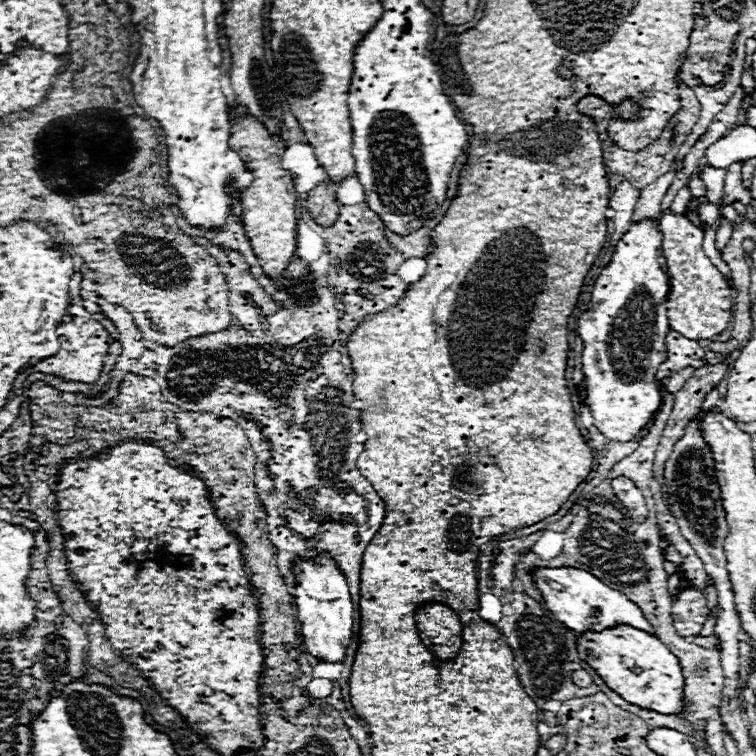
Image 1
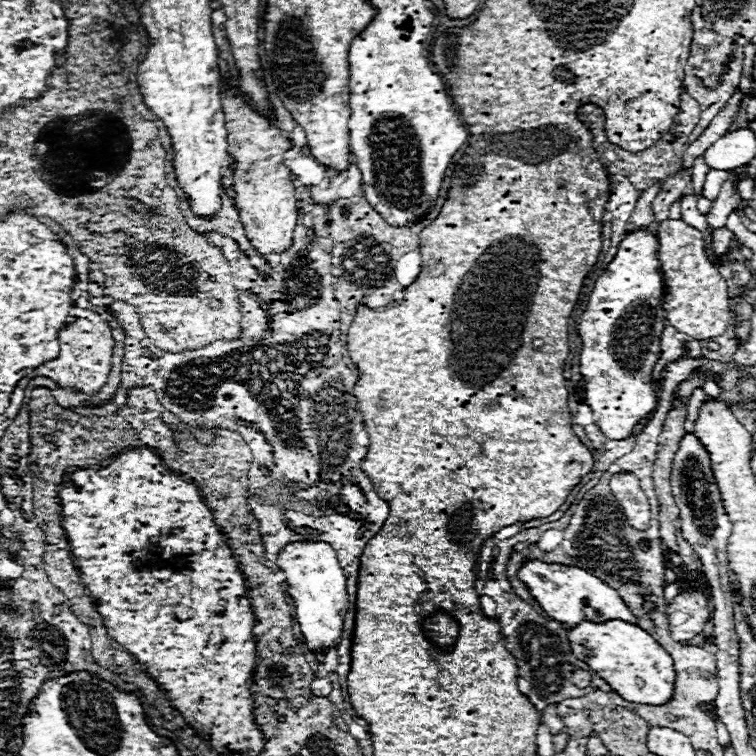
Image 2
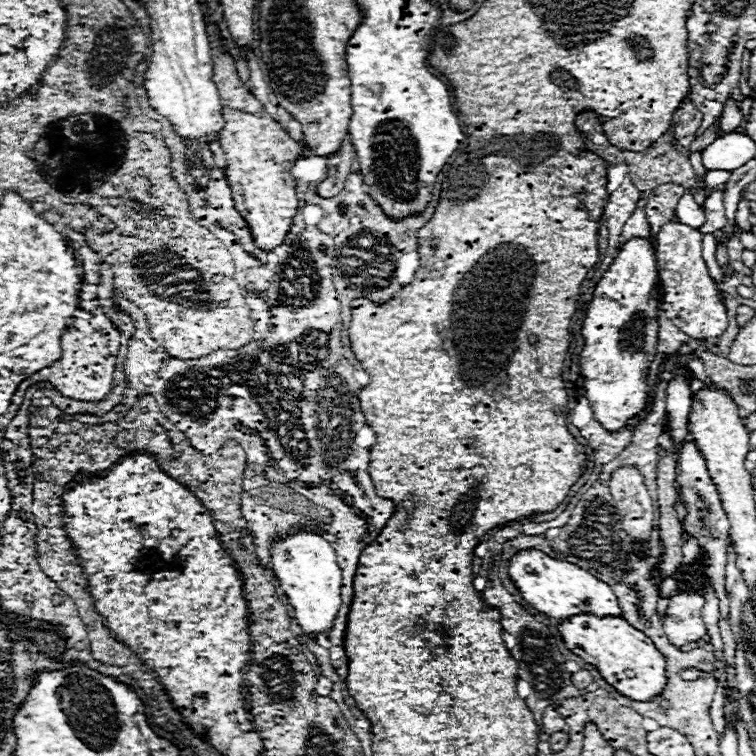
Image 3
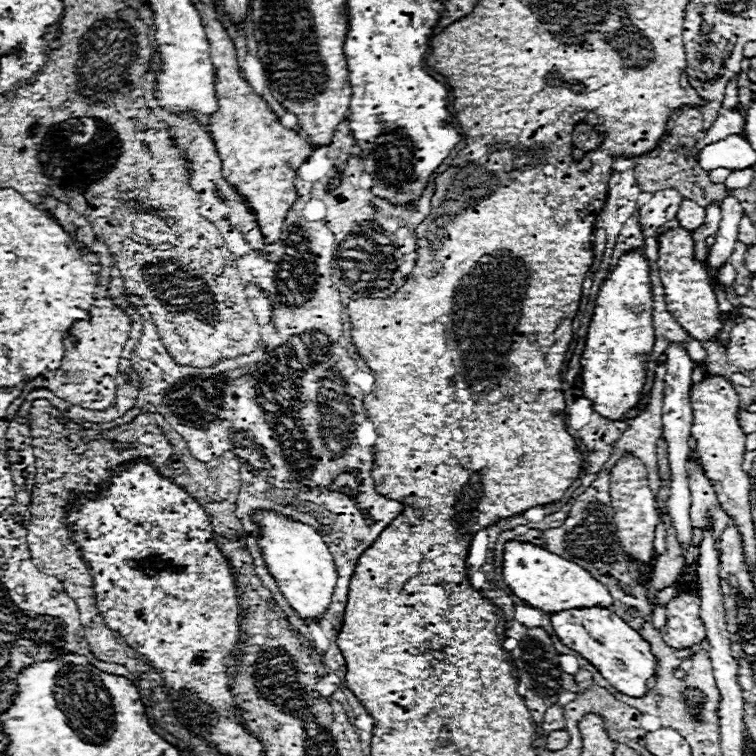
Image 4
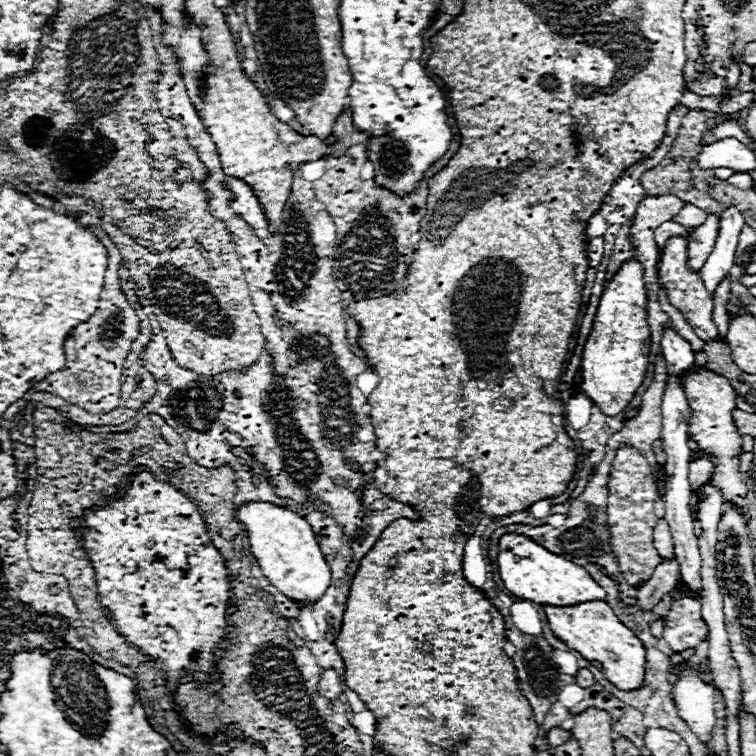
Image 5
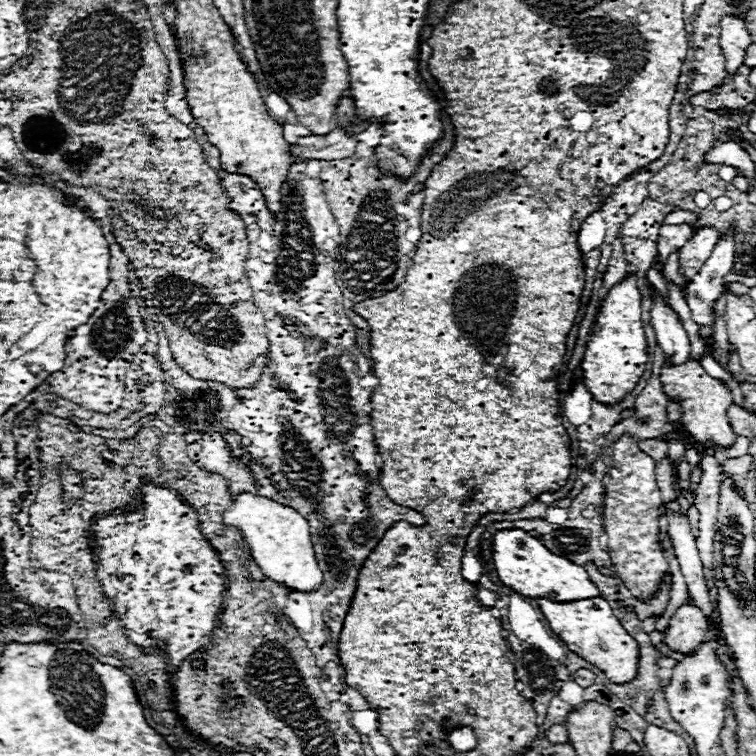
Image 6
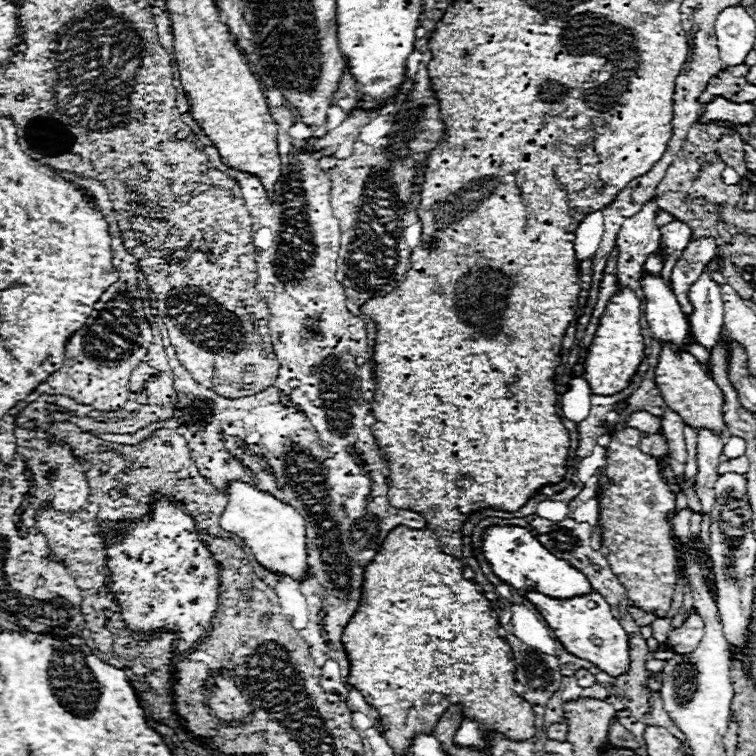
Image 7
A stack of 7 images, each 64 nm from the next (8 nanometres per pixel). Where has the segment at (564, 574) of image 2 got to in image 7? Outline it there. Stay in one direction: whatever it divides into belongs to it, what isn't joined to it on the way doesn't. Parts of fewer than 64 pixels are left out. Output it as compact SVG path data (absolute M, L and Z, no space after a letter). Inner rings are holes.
M490 526L484 532L482 550L486 560L490 562L494 574L510 584L512 588L520 592L542 592L546 596L554 598L574 598L584 596L586 592L592 592L592 586L588 578L578 570L572 568L566 560L556 558L552 552L548 552L538 538L520 526Z

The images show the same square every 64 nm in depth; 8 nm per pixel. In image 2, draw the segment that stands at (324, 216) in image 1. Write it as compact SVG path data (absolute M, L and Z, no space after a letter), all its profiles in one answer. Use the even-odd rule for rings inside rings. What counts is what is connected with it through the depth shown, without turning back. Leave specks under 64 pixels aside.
M326 172L326 178L318 186L310 188L310 198L316 204L330 206L338 198L338 188L344 180L346 180L346 172Z

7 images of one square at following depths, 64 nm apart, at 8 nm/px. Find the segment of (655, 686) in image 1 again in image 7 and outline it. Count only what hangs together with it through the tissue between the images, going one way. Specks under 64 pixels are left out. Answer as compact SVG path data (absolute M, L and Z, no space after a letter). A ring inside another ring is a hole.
M526 592L524 596L540 610L556 638L570 654L592 662L610 676L620 676L630 670L628 634L624 632L622 624L612 616L608 602L598 592L590 592L586 596L576 596L568 600L554 600L540 592Z

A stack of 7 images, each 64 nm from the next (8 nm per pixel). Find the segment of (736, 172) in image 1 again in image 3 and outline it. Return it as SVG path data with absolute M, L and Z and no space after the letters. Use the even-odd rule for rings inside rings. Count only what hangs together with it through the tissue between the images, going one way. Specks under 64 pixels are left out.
M716 190L714 194L708 196L706 204L704 204L704 212L706 212L706 222L702 228L698 228L702 234L708 232L716 232L720 228L726 226L726 206L724 206L724 190Z

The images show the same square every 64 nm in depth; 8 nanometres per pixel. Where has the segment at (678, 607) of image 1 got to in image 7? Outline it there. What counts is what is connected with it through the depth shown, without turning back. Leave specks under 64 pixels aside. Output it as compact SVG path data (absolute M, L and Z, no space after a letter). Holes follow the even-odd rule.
M696 612L686 614L680 628L670 628L668 634L668 648L676 654L690 654L702 642L704 636L704 622Z

